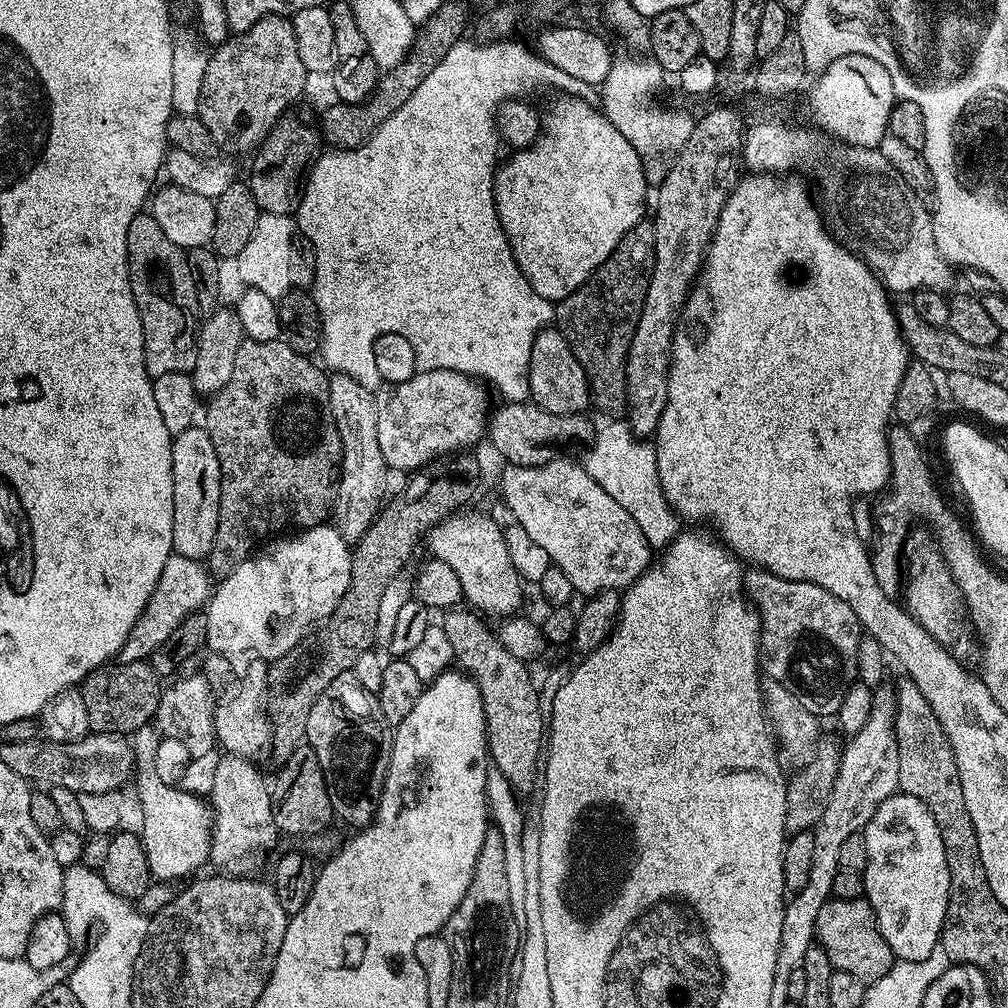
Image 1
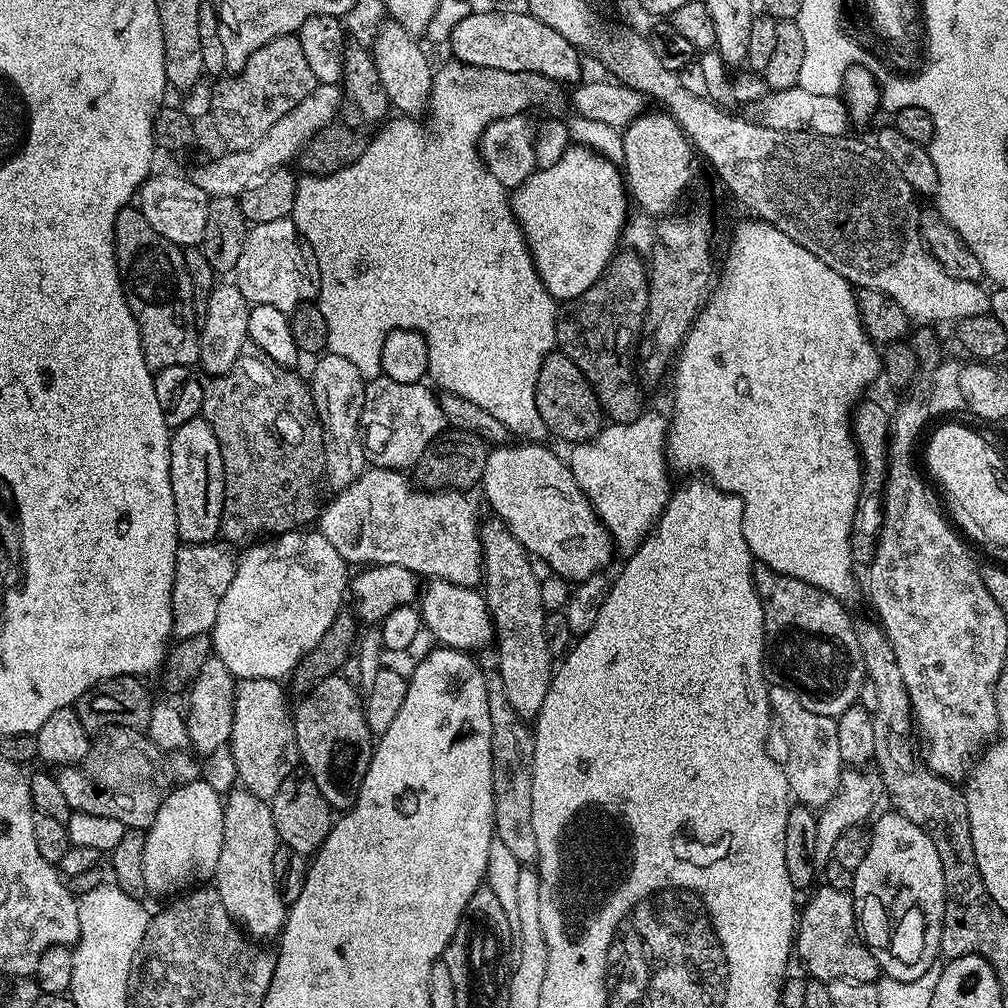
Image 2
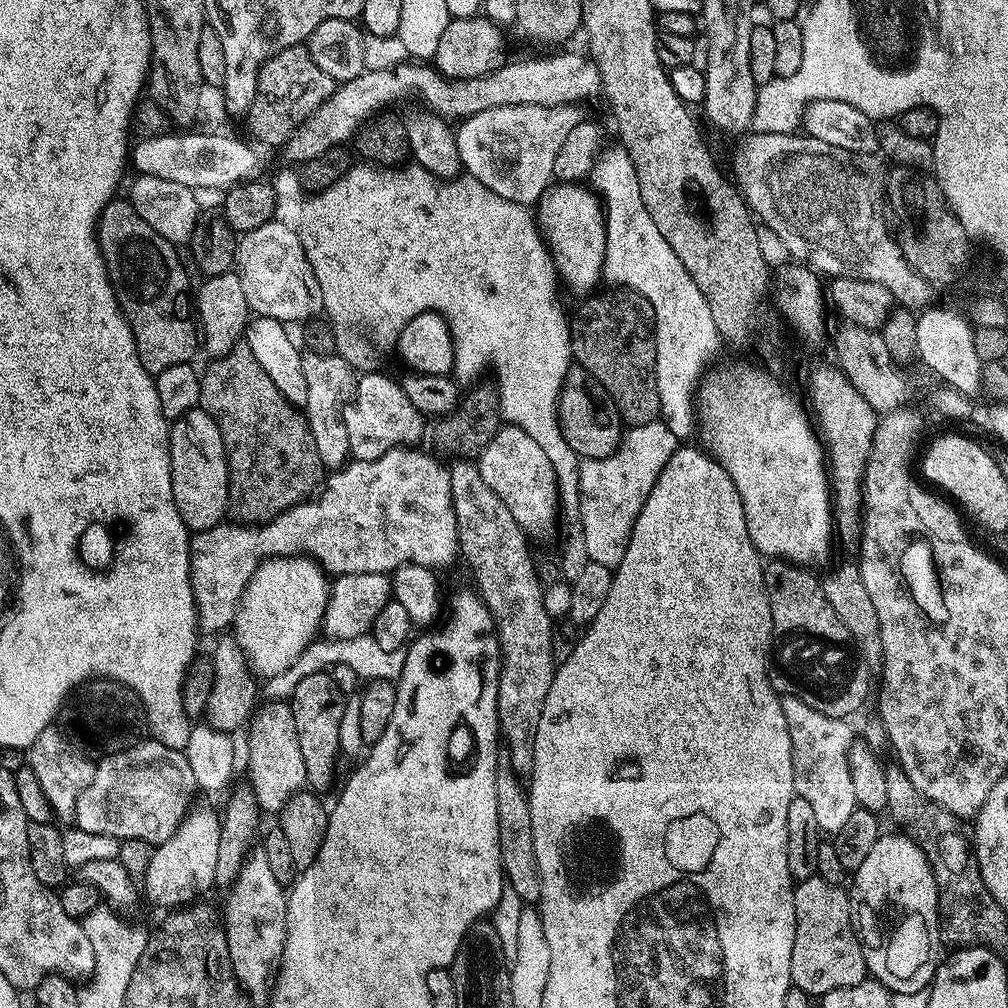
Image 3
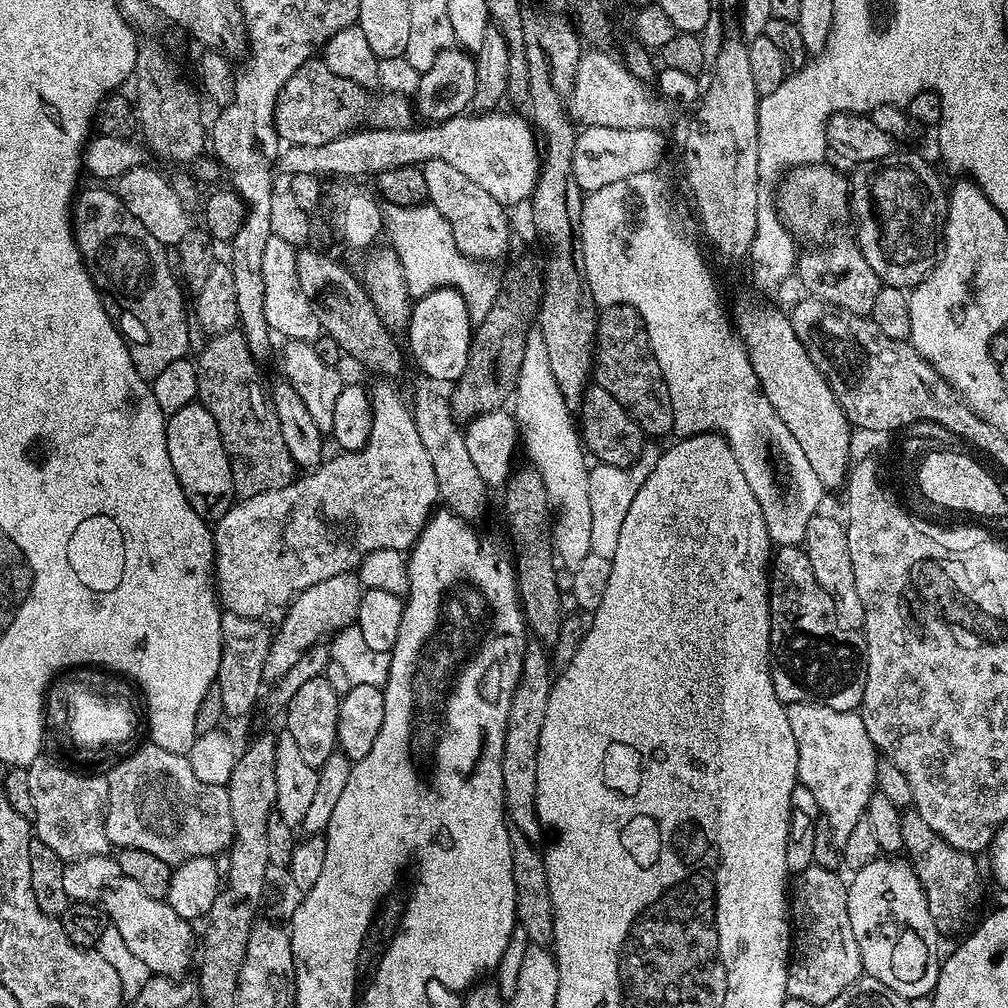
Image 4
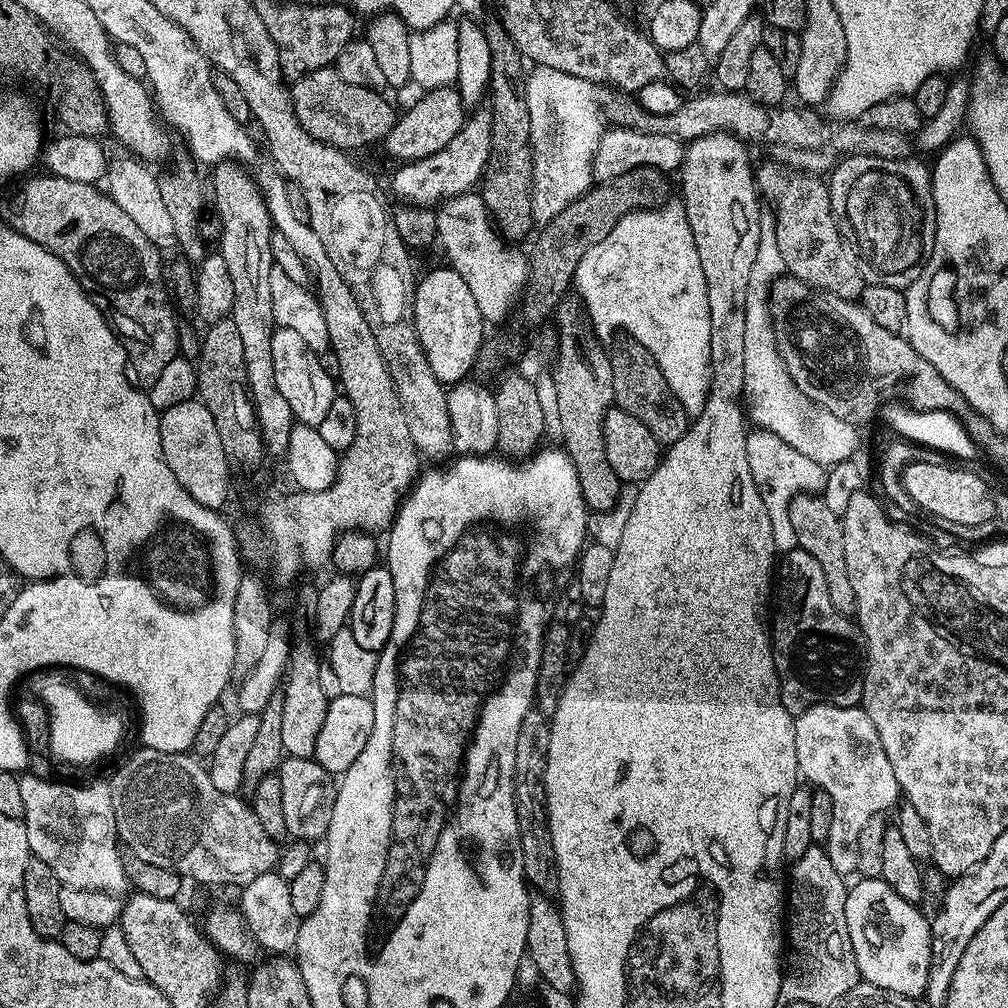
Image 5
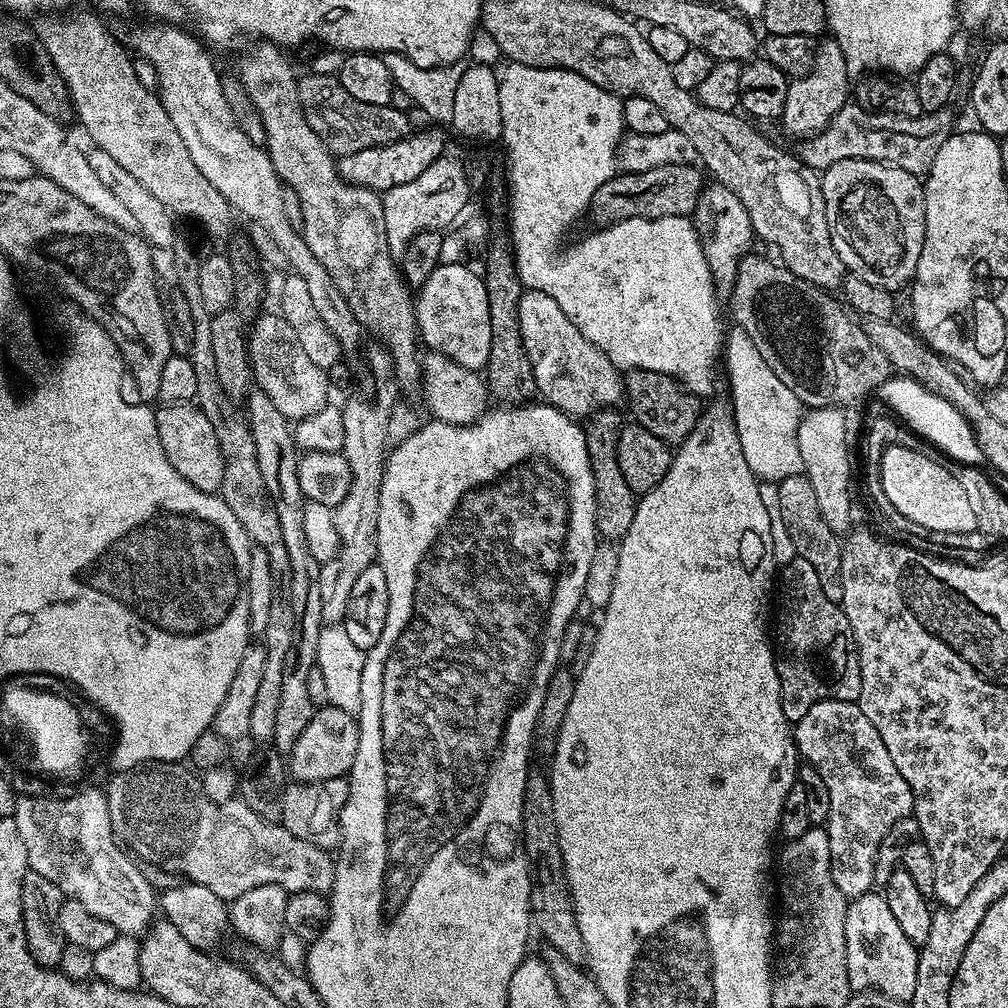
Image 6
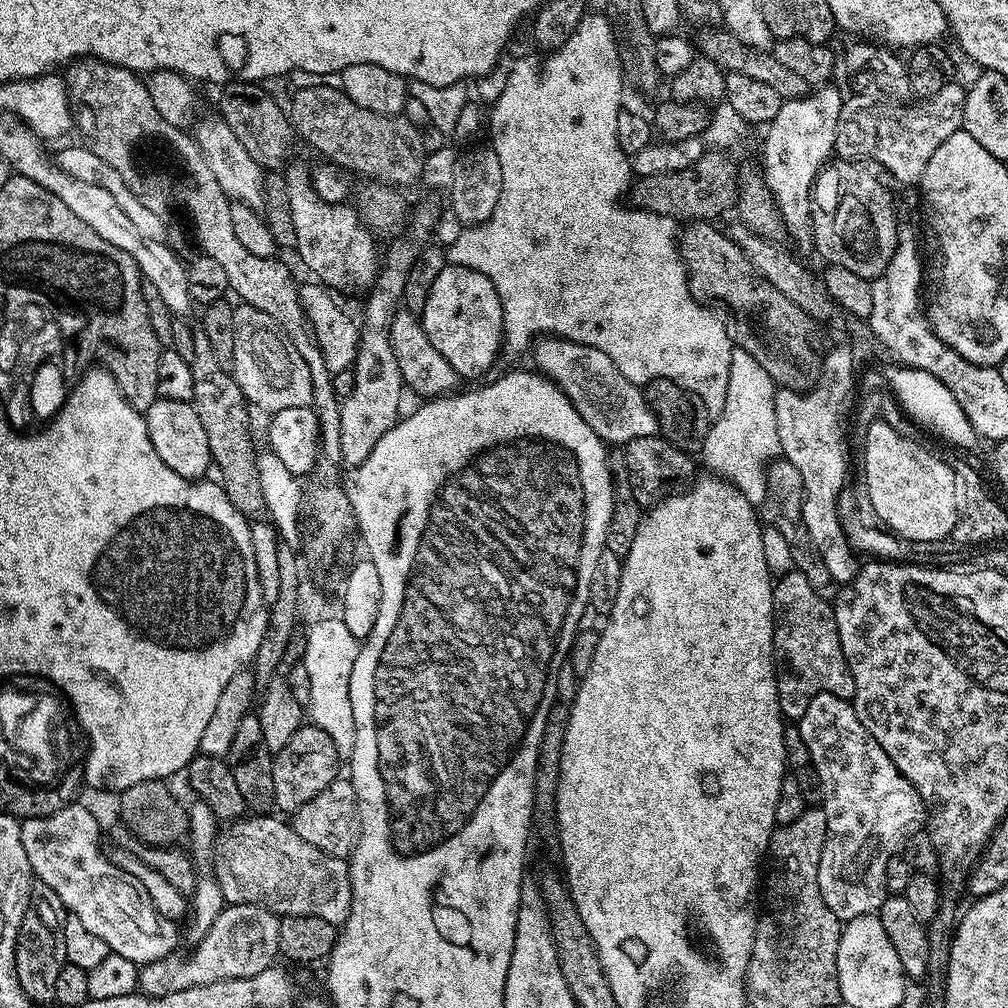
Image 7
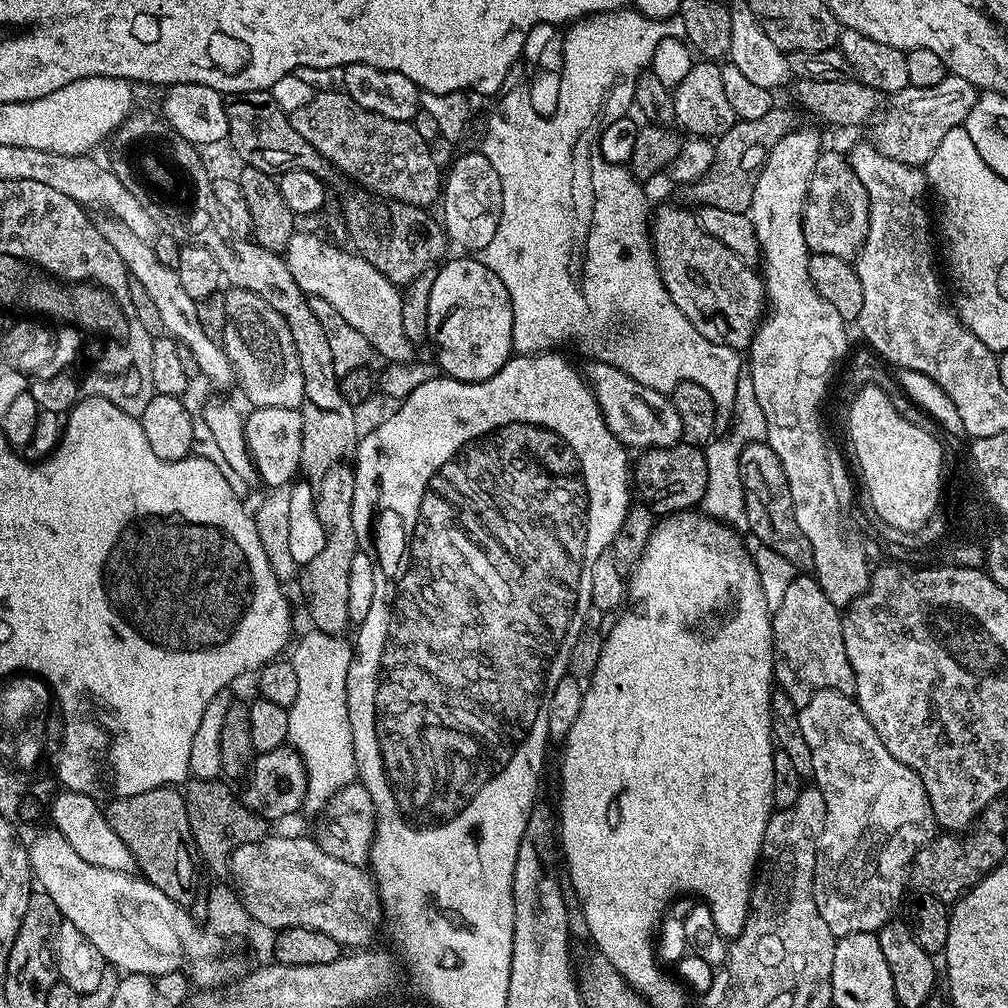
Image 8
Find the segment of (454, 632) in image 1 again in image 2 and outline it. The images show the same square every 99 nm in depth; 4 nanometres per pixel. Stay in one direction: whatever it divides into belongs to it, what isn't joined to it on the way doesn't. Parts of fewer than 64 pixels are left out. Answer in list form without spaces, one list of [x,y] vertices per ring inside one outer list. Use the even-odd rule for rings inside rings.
[[[499,679],[488,681],[490,730],[492,731],[492,797],[494,798],[495,839],[510,849],[521,865],[533,863],[538,854],[538,838],[534,834],[534,732],[508,705]]]

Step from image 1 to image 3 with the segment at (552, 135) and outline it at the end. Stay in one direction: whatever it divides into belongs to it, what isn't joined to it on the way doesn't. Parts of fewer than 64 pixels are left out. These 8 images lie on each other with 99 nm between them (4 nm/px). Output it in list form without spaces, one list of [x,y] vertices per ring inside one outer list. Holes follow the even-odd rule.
[[[556,182],[547,189],[540,197],[534,208],[534,220],[538,225],[538,231],[542,237],[547,251],[550,253],[551,263],[560,271],[562,279],[568,283],[568,288],[572,292],[577,292],[580,298],[587,297],[593,291],[596,279],[601,279],[604,256],[604,215],[599,199],[593,193],[588,193],[586,189],[580,188],[576,182]]]

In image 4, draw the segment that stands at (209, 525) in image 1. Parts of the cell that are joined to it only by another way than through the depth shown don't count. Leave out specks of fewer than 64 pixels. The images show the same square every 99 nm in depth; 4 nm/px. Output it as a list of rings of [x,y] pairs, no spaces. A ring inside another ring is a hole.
[[[193,402],[182,406],[173,416],[167,417],[164,425],[166,434],[166,450],[170,450],[170,466],[174,466],[174,474],[190,502],[194,506],[194,514],[198,514],[203,520],[215,522],[232,509],[234,493],[232,491],[232,471],[226,450],[222,446],[222,434],[218,434],[218,422],[199,402]]]

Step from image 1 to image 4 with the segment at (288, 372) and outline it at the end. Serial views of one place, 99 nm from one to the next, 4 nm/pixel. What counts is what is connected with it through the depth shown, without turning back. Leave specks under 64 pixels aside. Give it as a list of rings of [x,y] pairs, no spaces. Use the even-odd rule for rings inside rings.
[[[233,330],[231,332],[218,332],[211,337],[212,340],[204,349],[200,352],[200,357],[195,357],[194,363],[196,366],[196,373],[198,374],[198,390],[196,391],[196,400],[206,410],[210,410],[210,414],[214,418],[214,422],[218,422],[218,434],[222,434],[222,446],[226,450],[228,455],[228,461],[230,462],[230,470],[232,471],[232,491],[239,499],[245,500],[250,498],[254,494],[262,494],[266,490],[278,490],[282,486],[291,484],[293,480],[297,479],[298,467],[295,461],[290,456],[290,451],[286,448],[286,442],[282,438],[282,430],[278,426],[278,418],[276,417],[276,411],[273,410],[270,403],[269,393],[266,388],[260,385],[260,376],[256,373],[256,364],[258,364],[257,357],[252,355],[250,346],[246,346],[246,338],[243,332],[239,330]]]

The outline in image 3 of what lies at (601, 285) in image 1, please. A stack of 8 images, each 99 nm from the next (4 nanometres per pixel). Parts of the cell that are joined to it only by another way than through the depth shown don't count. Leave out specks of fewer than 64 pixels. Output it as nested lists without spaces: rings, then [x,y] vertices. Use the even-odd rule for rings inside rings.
[[[604,292],[601,296],[592,294],[570,320],[570,356],[580,363],[584,372],[589,372],[600,383],[600,388],[612,399],[616,412],[625,420],[628,428],[642,426],[660,416],[660,394],[654,383],[654,317],[651,308],[643,299],[615,296]]]

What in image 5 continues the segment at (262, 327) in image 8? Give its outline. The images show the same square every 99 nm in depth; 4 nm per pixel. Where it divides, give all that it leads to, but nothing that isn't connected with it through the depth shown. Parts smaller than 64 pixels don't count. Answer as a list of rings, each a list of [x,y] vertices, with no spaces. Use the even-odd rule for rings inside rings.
[[[277,327],[270,338],[270,350],[274,361],[274,379],[277,380],[278,390],[282,398],[286,398],[293,417],[299,423],[319,426],[336,401],[337,381],[322,370],[317,353],[312,352],[310,346],[306,346],[304,339],[294,330]]]

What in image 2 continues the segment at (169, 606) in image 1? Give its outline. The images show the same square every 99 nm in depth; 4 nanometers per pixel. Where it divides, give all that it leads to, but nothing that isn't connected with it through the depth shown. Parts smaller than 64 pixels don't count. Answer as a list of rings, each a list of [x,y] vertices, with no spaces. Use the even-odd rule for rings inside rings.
[[[181,543],[176,551],[176,569],[174,570],[174,590],[172,591],[172,630],[179,639],[185,640],[191,636],[206,636],[211,633],[218,616],[219,604],[227,587],[235,576],[237,557],[232,557],[229,549],[223,543],[185,544]]]

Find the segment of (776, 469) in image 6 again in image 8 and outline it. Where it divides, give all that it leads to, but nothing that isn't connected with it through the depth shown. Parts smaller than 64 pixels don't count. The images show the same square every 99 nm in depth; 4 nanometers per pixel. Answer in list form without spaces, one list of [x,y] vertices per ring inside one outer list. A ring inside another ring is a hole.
[[[742,374],[738,378],[738,390],[734,394],[734,414],[730,421],[730,429],[728,440],[720,440],[714,438],[710,440],[705,447],[704,457],[706,458],[706,494],[702,501],[702,508],[705,515],[731,525],[736,531],[744,532],[748,529],[748,516],[745,510],[745,494],[742,489],[742,476],[740,472],[741,451],[747,444],[754,444],[763,441],[766,437],[766,414],[762,414],[762,406],[758,406],[758,397],[754,394],[754,382],[751,376]]]

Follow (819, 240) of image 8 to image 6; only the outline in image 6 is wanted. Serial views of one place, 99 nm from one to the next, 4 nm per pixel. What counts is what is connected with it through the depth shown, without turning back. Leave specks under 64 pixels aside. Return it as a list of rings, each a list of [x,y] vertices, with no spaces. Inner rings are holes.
[[[846,158],[823,169],[820,189],[826,210],[826,222],[830,226],[830,242],[838,250],[845,269],[851,275],[870,282],[870,286],[897,290],[909,283],[918,270],[918,258],[922,258],[922,242],[926,234],[926,206],[921,177],[910,174],[892,164],[879,164],[877,160]]]

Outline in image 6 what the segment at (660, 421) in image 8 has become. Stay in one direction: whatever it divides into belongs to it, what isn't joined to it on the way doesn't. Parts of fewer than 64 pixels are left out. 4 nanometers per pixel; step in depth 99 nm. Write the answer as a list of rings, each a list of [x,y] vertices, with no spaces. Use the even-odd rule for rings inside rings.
[[[525,291],[518,306],[518,322],[522,346],[526,346],[530,366],[534,366],[536,391],[543,403],[554,405],[567,416],[587,418],[593,412],[615,409],[615,404],[625,399],[621,369],[616,368],[614,362],[610,362],[610,358],[606,358],[570,318],[566,318],[566,314],[562,314],[562,306],[558,306],[550,294]]]

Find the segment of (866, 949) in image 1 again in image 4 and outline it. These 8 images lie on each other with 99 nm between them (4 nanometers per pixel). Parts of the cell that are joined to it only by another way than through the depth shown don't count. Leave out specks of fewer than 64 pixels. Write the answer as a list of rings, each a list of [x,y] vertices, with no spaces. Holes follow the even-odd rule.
[[[815,866],[795,877],[790,888],[790,955],[786,986],[789,996],[802,998],[814,1006],[826,1006],[842,994],[864,972],[862,954],[858,950],[858,938],[854,938],[854,926],[850,926],[848,909],[848,884],[839,871],[831,872]]]

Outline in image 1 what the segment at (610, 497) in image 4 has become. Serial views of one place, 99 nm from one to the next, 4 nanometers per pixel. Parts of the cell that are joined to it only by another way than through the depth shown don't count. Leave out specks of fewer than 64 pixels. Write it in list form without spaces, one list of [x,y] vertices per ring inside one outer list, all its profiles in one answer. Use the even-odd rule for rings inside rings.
[[[614,420],[608,424],[595,433],[589,452],[586,458],[583,457],[583,466],[602,490],[634,518],[641,536],[652,547],[665,547],[680,531],[680,522],[661,488],[656,449],[651,443],[637,438],[627,423]]]

